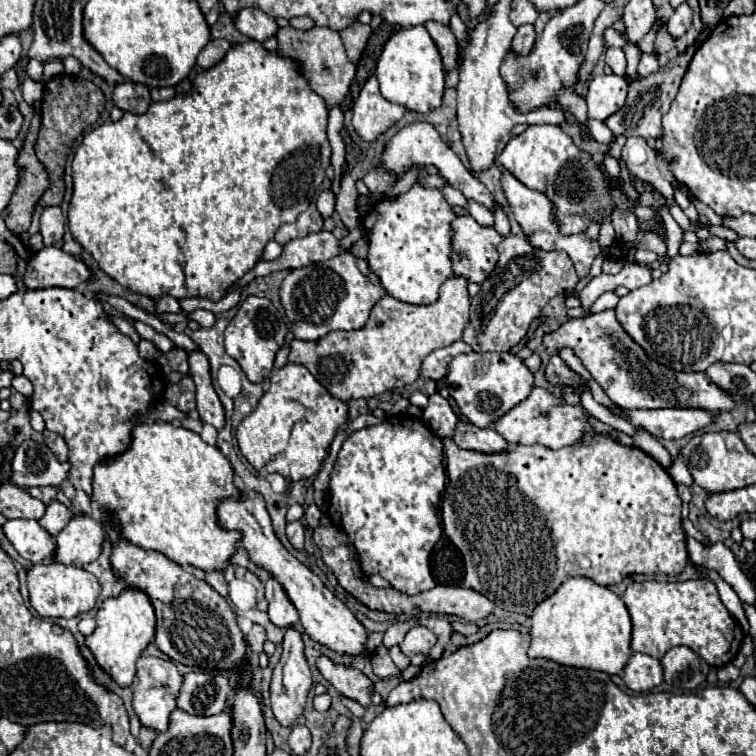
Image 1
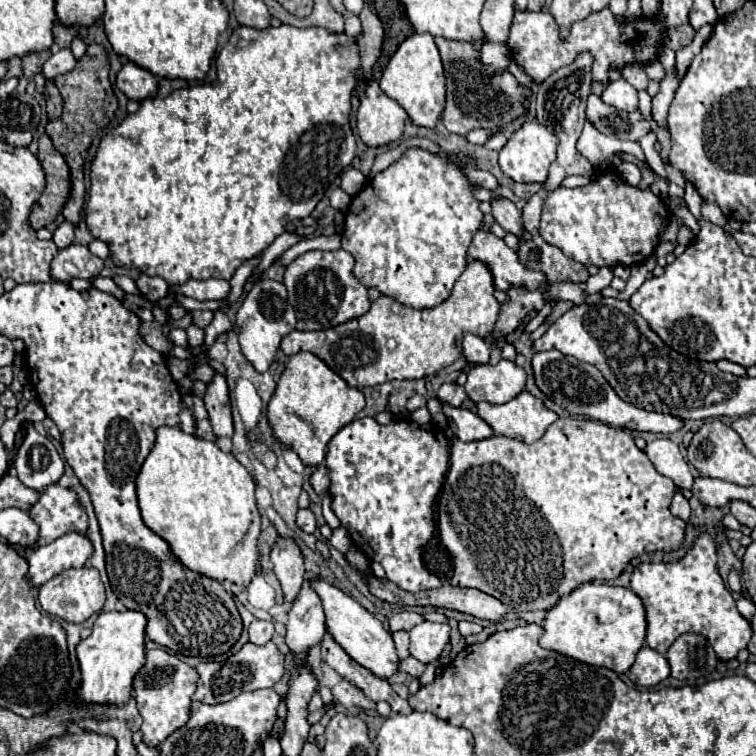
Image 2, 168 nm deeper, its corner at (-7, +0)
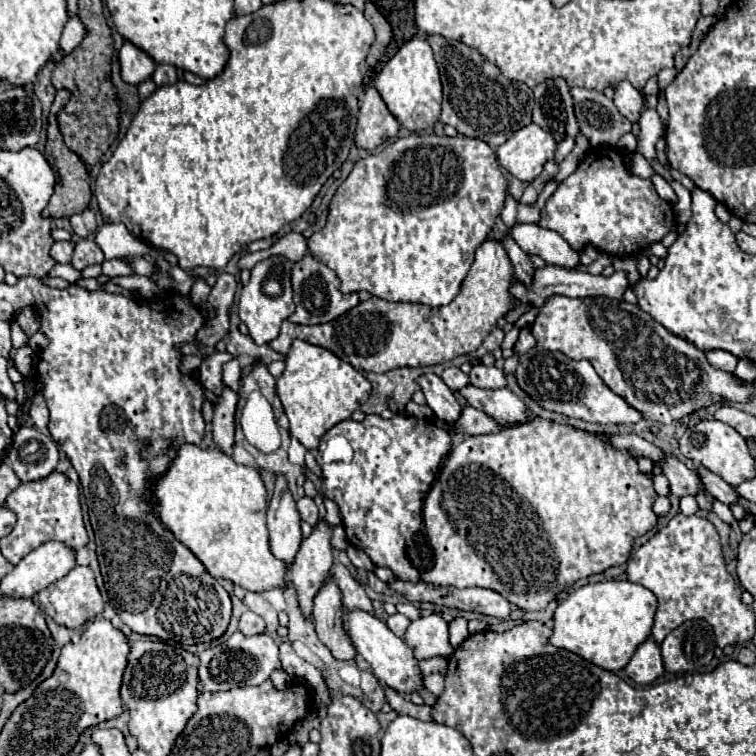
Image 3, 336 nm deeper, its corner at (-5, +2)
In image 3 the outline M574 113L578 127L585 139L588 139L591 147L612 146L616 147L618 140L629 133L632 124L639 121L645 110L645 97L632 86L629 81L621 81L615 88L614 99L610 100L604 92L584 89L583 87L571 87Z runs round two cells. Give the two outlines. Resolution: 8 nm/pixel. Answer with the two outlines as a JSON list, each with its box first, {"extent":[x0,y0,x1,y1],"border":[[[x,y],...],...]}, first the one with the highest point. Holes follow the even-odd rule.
[{"extent":[614,81,645,123],"border":[[[621,81],[615,88],[614,105],[629,123],[639,121],[645,110],[645,97],[629,81]]]},{"extent":[571,87,632,147],"border":[[[571,87],[578,127],[591,147],[616,147],[618,140],[629,133],[632,124],[625,119],[604,92]]]}]

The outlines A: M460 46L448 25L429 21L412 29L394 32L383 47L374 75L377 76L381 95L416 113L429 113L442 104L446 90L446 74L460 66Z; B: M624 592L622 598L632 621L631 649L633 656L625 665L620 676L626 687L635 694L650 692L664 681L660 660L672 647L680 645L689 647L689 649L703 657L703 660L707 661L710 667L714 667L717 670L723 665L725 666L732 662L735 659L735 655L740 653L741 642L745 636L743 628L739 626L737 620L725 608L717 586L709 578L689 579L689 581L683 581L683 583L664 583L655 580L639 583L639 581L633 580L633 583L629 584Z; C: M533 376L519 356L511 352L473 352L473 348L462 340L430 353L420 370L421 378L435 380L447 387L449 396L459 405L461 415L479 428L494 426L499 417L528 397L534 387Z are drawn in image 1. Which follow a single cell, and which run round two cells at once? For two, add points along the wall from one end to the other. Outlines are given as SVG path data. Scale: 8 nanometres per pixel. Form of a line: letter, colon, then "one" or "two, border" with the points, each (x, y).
A: two, border (424, 25), (438, 50), (442, 68), (446, 73)
B: two, border (633, 652), (644, 652), (659, 660)
C: two, border (472, 352), (458, 354), (448, 364), (442, 383)

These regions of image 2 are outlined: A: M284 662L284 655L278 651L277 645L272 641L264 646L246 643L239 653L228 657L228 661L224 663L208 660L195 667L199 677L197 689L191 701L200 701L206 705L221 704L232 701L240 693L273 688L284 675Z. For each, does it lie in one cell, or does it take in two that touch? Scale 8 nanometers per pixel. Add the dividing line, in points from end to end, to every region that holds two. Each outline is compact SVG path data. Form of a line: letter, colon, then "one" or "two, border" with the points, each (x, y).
A: one

